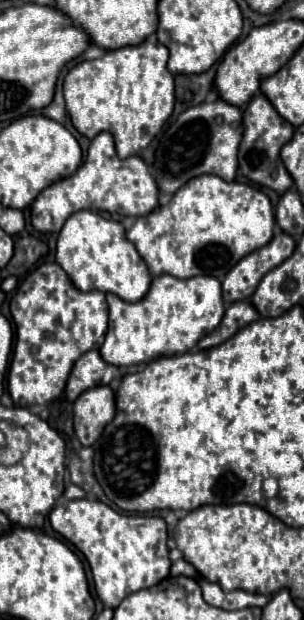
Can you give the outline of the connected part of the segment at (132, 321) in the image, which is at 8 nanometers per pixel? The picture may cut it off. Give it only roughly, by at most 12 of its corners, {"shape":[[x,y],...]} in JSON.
{"shape":[[212,275],[106,295],[116,367],[188,353],[224,315]]}

